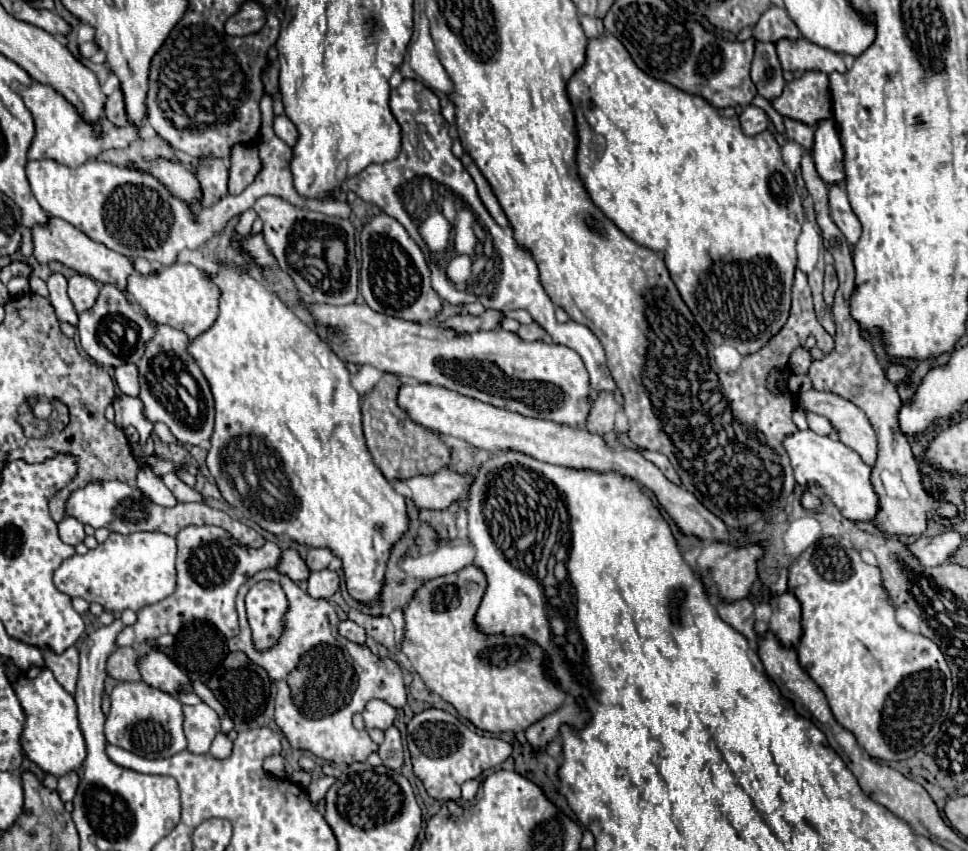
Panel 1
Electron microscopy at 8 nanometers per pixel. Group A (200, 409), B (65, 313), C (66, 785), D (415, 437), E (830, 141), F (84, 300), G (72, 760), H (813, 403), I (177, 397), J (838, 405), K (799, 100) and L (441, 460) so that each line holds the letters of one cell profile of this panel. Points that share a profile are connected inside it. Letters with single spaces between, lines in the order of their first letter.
A I
B
C
D L
E
F
G
H J
K

